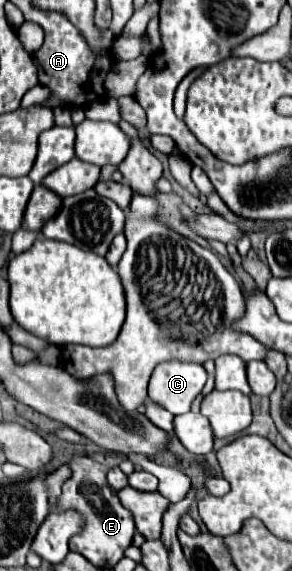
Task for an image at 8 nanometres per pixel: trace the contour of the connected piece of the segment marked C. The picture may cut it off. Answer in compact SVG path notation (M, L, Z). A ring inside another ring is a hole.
M164 362L158 364L148 382L148 396L172 414L190 410L192 400L206 384L206 370L194 362Z

